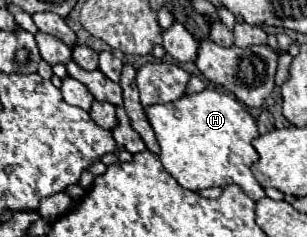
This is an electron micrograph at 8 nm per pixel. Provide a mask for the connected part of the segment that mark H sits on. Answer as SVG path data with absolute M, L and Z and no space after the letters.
M206 88L170 104L146 106L144 112L160 144L160 162L182 188L198 192L210 186L238 184L254 202L264 198L264 190L250 172L252 162L256 162L252 140L258 136L258 128L246 106L234 96Z

